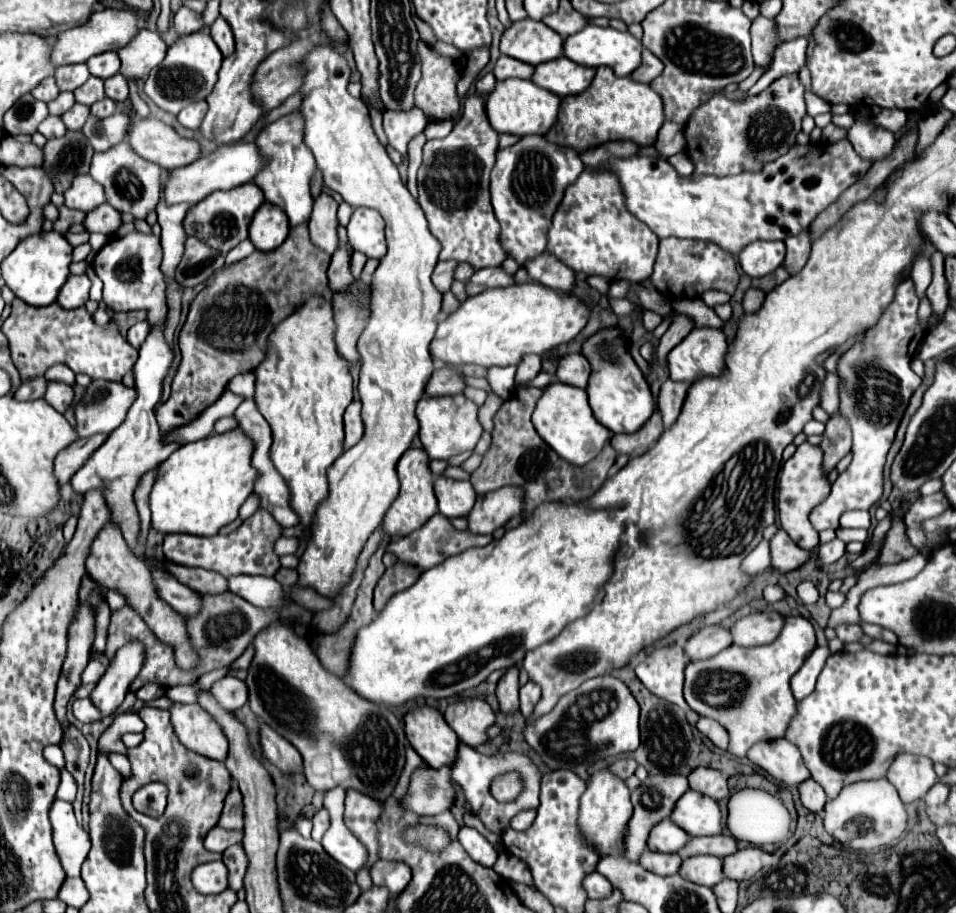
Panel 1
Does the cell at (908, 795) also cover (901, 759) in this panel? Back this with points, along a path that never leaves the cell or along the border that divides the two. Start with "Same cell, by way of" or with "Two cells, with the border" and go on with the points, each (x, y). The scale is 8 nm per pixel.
Same cell, by way of (908, 777)

